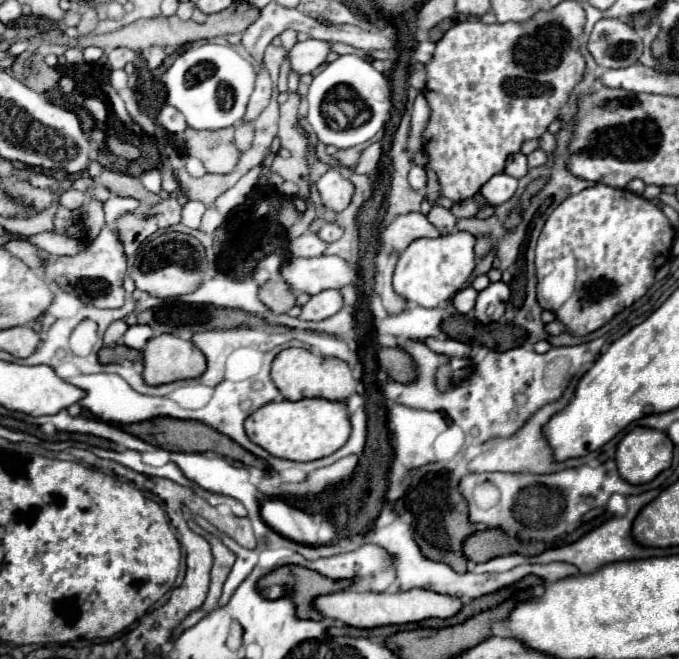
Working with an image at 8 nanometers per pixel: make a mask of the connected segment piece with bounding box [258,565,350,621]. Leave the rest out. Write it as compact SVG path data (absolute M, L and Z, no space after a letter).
M284 565L284 567L274 569L272 573L268 573L266 577L258 581L258 587L266 589L274 583L282 585L286 595L294 601L296 615L300 619L312 619L312 621L322 619L322 615L312 607L314 597L340 591L350 585L350 581L332 581L328 577L322 577L316 571L310 571L298 565Z

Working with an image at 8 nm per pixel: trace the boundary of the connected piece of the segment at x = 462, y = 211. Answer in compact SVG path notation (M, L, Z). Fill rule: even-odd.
M464 199L462 203L454 203L454 207L450 209L456 217L476 217L476 213L482 209L484 205L474 201L474 199Z

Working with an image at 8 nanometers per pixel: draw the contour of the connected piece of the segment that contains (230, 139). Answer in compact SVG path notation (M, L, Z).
M234 127L218 131L186 129L186 149L198 157L208 173L228 175L240 161L242 151L234 145Z

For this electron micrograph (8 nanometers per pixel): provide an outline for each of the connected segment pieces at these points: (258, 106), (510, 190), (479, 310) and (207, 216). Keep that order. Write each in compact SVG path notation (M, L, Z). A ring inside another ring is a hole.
M258 73L258 79L256 79L256 89L252 93L252 99L248 103L248 111L244 115L244 121L254 121L266 107L266 103L270 101L270 95L272 95L272 81L270 81L270 75L268 73Z
M498 173L482 185L480 195L486 199L488 205L502 205L516 193L516 187L518 187L518 179L506 173Z
M490 283L484 291L478 293L476 307L474 307L474 319L480 323L492 323L500 321L500 317L506 311L506 303L510 299L510 289L506 283Z
M210 207L206 213L204 213L204 217L202 217L202 225L200 225L200 231L204 231L204 233L214 233L214 229L218 229L220 225L222 225L222 215L214 209L214 207Z

